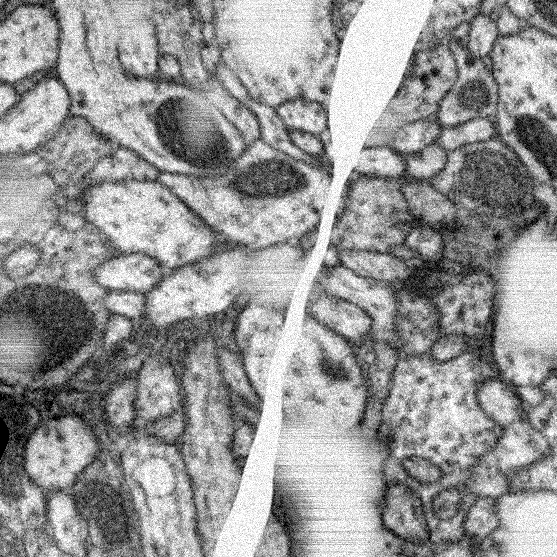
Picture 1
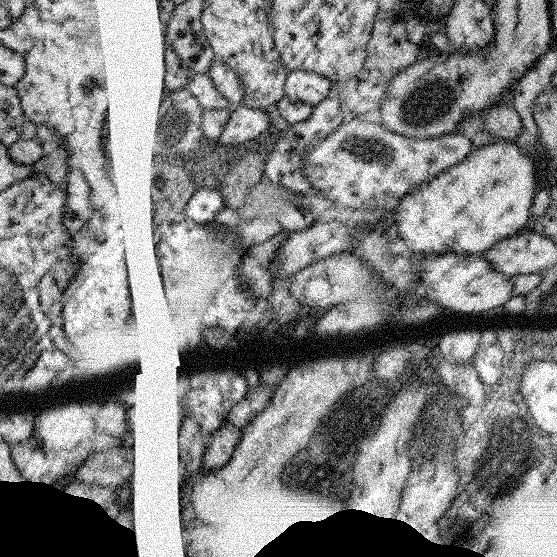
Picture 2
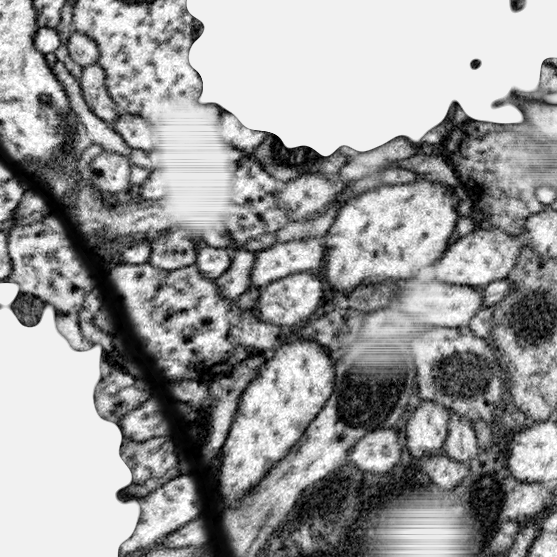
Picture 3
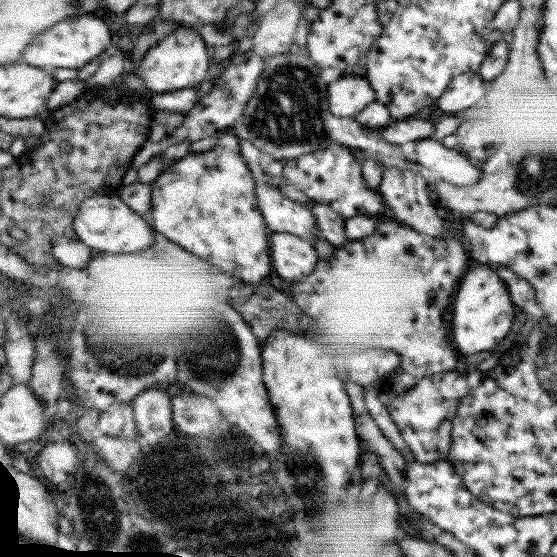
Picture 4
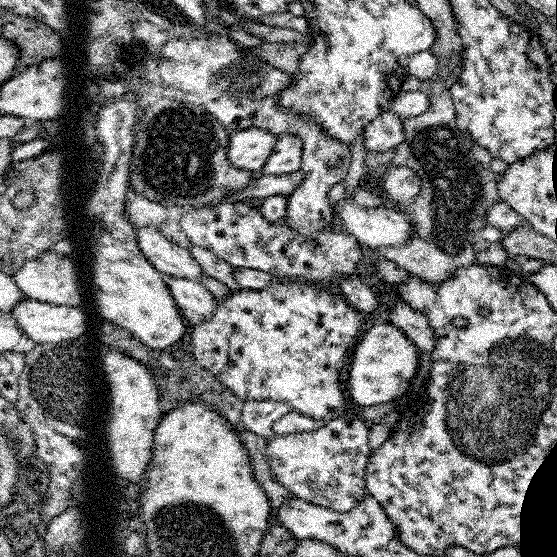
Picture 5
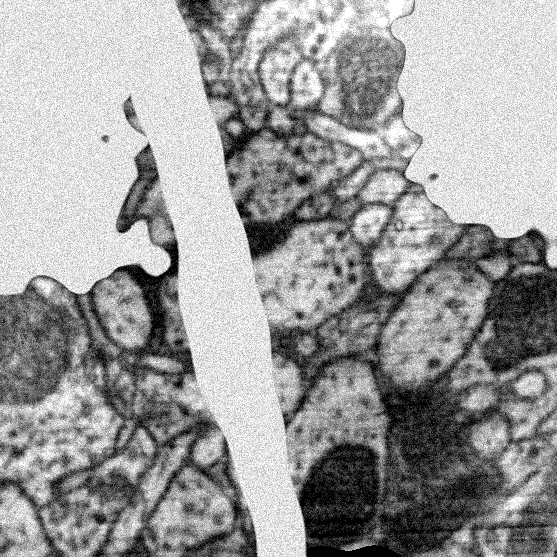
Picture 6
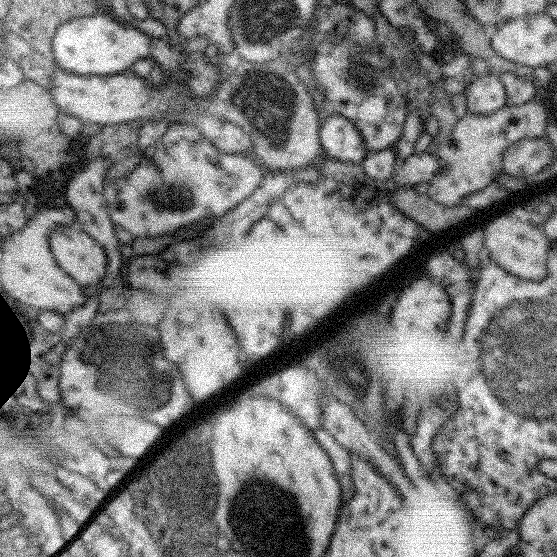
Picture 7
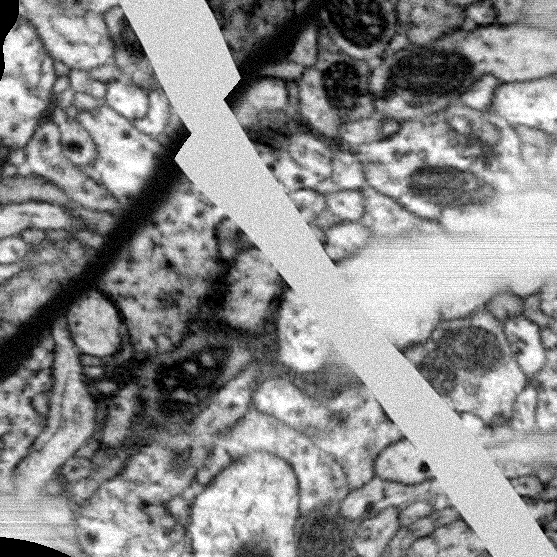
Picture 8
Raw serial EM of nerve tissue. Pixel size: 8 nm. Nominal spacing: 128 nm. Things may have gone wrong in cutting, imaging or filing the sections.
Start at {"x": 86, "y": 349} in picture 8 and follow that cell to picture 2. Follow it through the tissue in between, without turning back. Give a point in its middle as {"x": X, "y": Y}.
{"x": 67, "y": 84}

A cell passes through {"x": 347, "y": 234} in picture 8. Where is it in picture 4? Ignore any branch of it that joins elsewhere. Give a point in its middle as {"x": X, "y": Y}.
{"x": 294, "y": 258}

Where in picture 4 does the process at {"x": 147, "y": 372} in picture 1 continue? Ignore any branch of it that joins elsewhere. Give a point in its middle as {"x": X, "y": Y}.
{"x": 153, "y": 410}

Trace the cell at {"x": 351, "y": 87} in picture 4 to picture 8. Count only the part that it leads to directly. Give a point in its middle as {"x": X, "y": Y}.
{"x": 271, "y": 94}

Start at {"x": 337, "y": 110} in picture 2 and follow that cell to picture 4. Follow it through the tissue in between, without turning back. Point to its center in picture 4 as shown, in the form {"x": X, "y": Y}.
{"x": 333, "y": 177}

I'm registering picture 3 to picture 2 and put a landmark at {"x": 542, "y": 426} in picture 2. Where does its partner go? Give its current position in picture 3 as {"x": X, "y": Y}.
{"x": 511, "y": 479}

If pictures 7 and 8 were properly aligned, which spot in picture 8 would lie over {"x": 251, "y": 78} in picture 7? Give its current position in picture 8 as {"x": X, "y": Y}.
{"x": 359, "y": 72}

